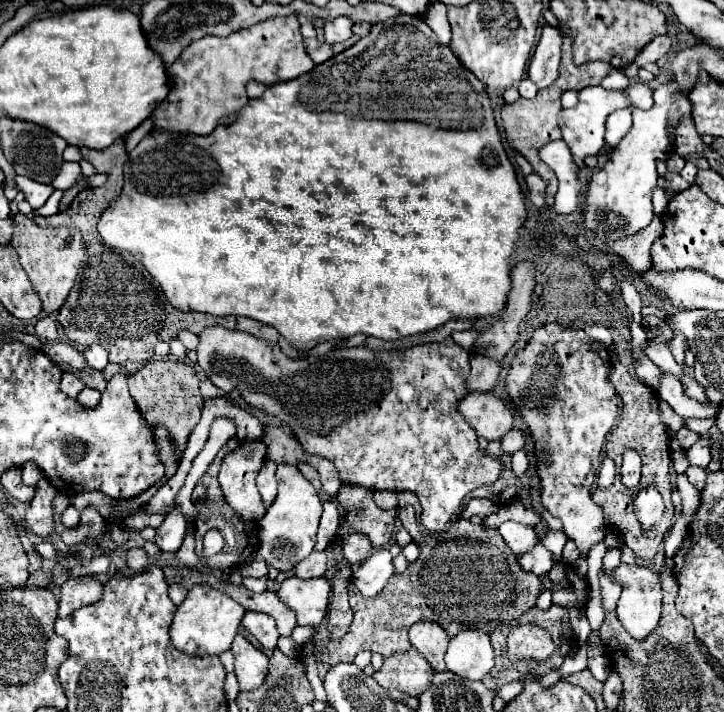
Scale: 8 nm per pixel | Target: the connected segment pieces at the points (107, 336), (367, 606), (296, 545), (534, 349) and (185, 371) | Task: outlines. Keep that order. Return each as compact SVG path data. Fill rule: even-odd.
M119 143L103 151L87 151L81 149L83 159L91 161L99 173L107 175L107 183L99 189L89 189L81 205L81 193L73 199L67 211L57 213L53 217L35 217L41 227L61 227L73 225L81 231L85 243L85 261L77 275L75 287L71 295L65 299L63 307L59 309L59 323L63 325L65 335L71 341L81 343L81 347L101 345L109 353L111 363L125 363L125 361L149 361L153 357L153 345L159 341L169 341L177 335L179 329L189 329L193 333L201 333L209 325L223 325L227 329L235 327L233 315L209 315L189 311L183 313L169 303L159 283L147 273L147 269L127 251L117 251L103 245L97 233L97 221L105 207L115 203L123 189L123 165L127 161L125 149ZM119 147L119 149L117 149Z
M411 505L399 509L399 519L403 527L411 533L411 539L419 545L419 557L417 561L409 563L409 567L403 573L391 575L383 591L375 599L361 597L359 589L355 585L349 585L349 605L353 609L353 623L345 637L325 643L327 653L323 661L327 665L337 665L341 661L351 663L359 651L381 653L383 657L389 657L397 651L409 651L411 643L407 643L407 631L417 621L435 621L447 631L449 637L455 637L463 629L481 629L485 633L493 633L499 621L513 621L519 619L525 611L529 611L541 593L539 577L521 571L517 553L511 551L511 547L503 541L497 529L459 519L445 533L427 533L419 527L415 529L415 515Z
M279 465L277 467L279 493L265 517L259 521L259 547L257 553L279 571L291 571L299 561L309 557L315 545L315 533L319 527L319 517L323 513L319 493L305 479L295 465Z
M545 323L537 327L531 341L519 349L505 377L505 387L513 409L527 425L535 443L533 455L537 459L537 477L541 481L541 503L553 517L561 519L563 531L577 543L581 555L587 555L589 547L605 537L603 511L591 501L591 487L595 481L595 471L599 469L601 447L617 417L617 393L609 381L609 375L611 357L603 343L591 339L583 329L565 327L561 323Z
M169 361L169 383L167 383L167 379L161 379L161 375L157 371L151 371L151 367L149 367L149 369L141 369L137 375L129 377L129 389L137 403L139 413L143 415L147 425L153 429L165 427L169 431L171 443L175 445L175 453L181 459L181 455L187 447L189 435L195 429L195 425L199 423L201 409L203 409L203 397L201 397L201 389L199 389L197 371L191 365L185 365L183 361L177 361L177 363Z

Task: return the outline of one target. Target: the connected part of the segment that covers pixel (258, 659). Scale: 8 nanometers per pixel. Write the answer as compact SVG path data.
M243 635L235 637L231 651L235 655L235 675L241 691L253 691L261 687L267 675L267 655L253 647Z

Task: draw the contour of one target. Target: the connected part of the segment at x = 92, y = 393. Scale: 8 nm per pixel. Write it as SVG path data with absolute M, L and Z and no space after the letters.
M85 387L85 389L77 395L77 401L79 401L81 405L85 405L85 407L95 407L95 405L99 403L99 397L101 397L99 391Z

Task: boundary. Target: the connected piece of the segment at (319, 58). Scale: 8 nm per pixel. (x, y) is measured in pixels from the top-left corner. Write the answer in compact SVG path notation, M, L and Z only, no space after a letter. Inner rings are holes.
M351 37L349 41L345 41L345 43L337 43L337 45L319 43L317 39L305 39L305 49L307 49L309 57L311 57L315 63L323 63L323 61L327 61L329 57L333 57L333 55L341 53L343 49L351 47L357 39L359 39L359 37Z

